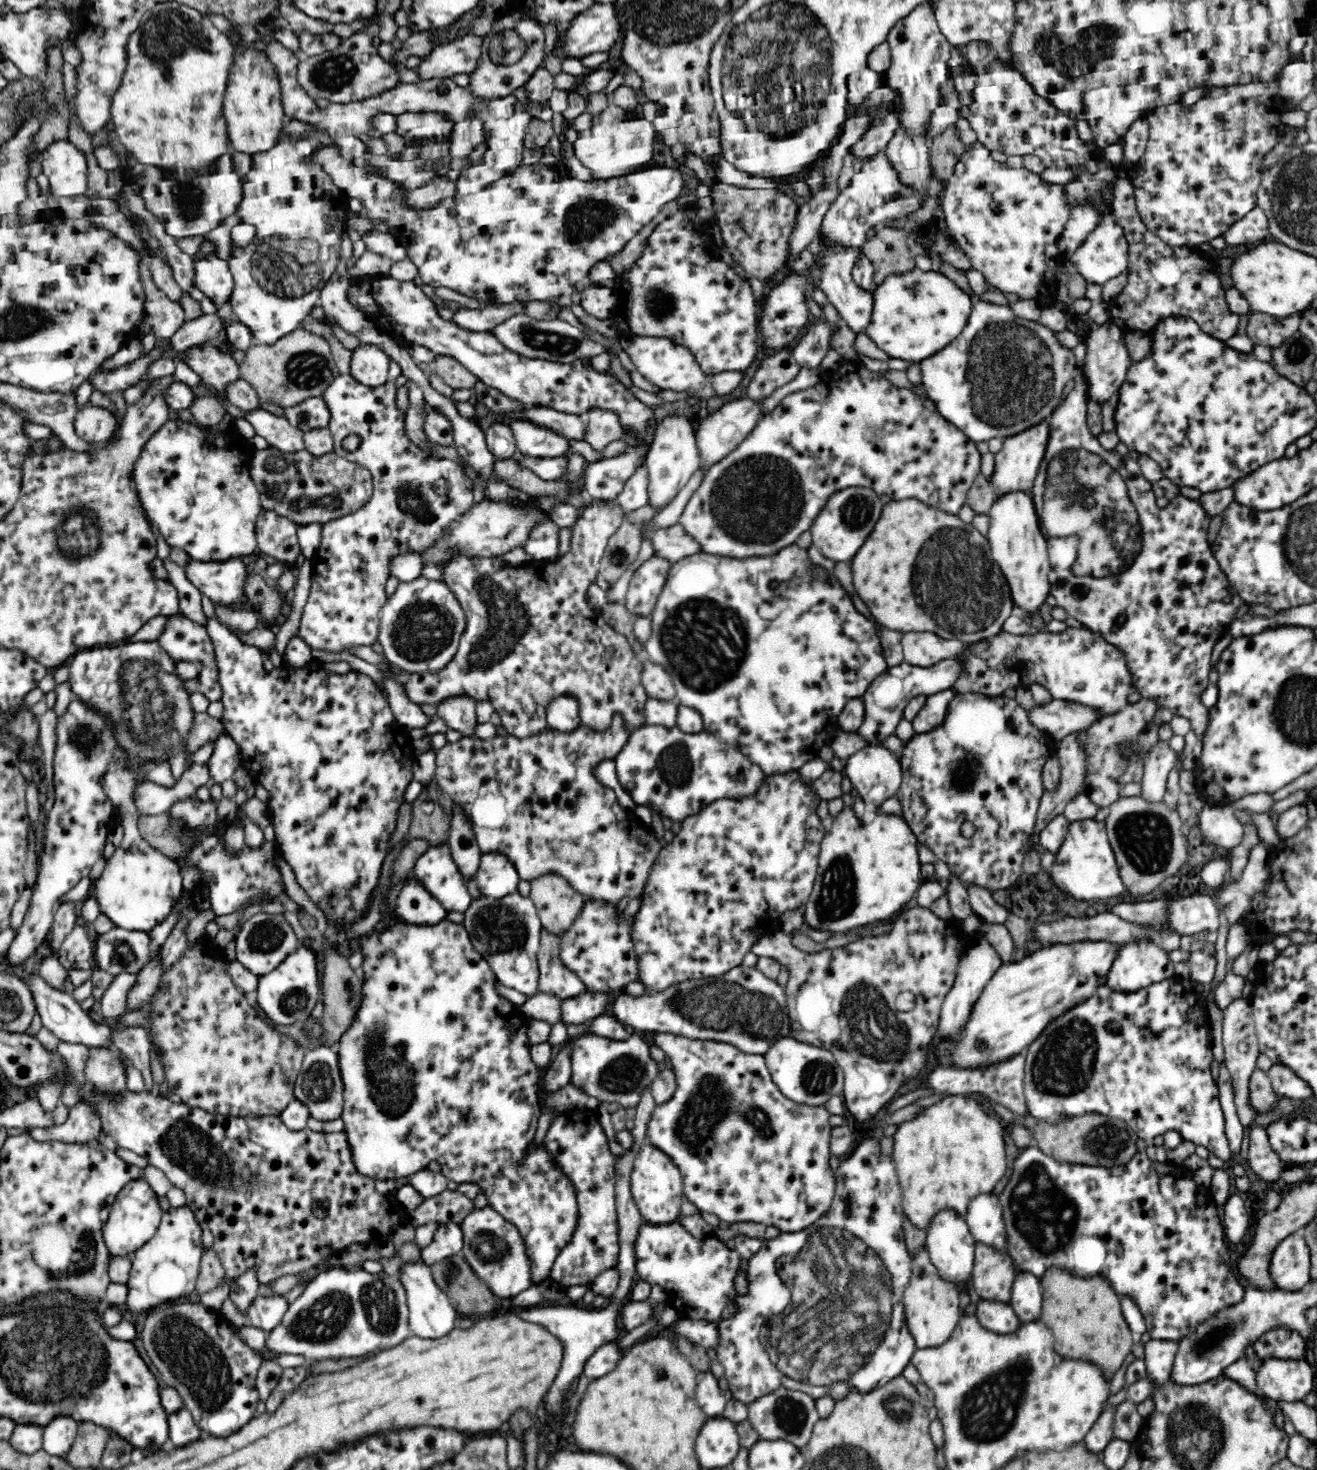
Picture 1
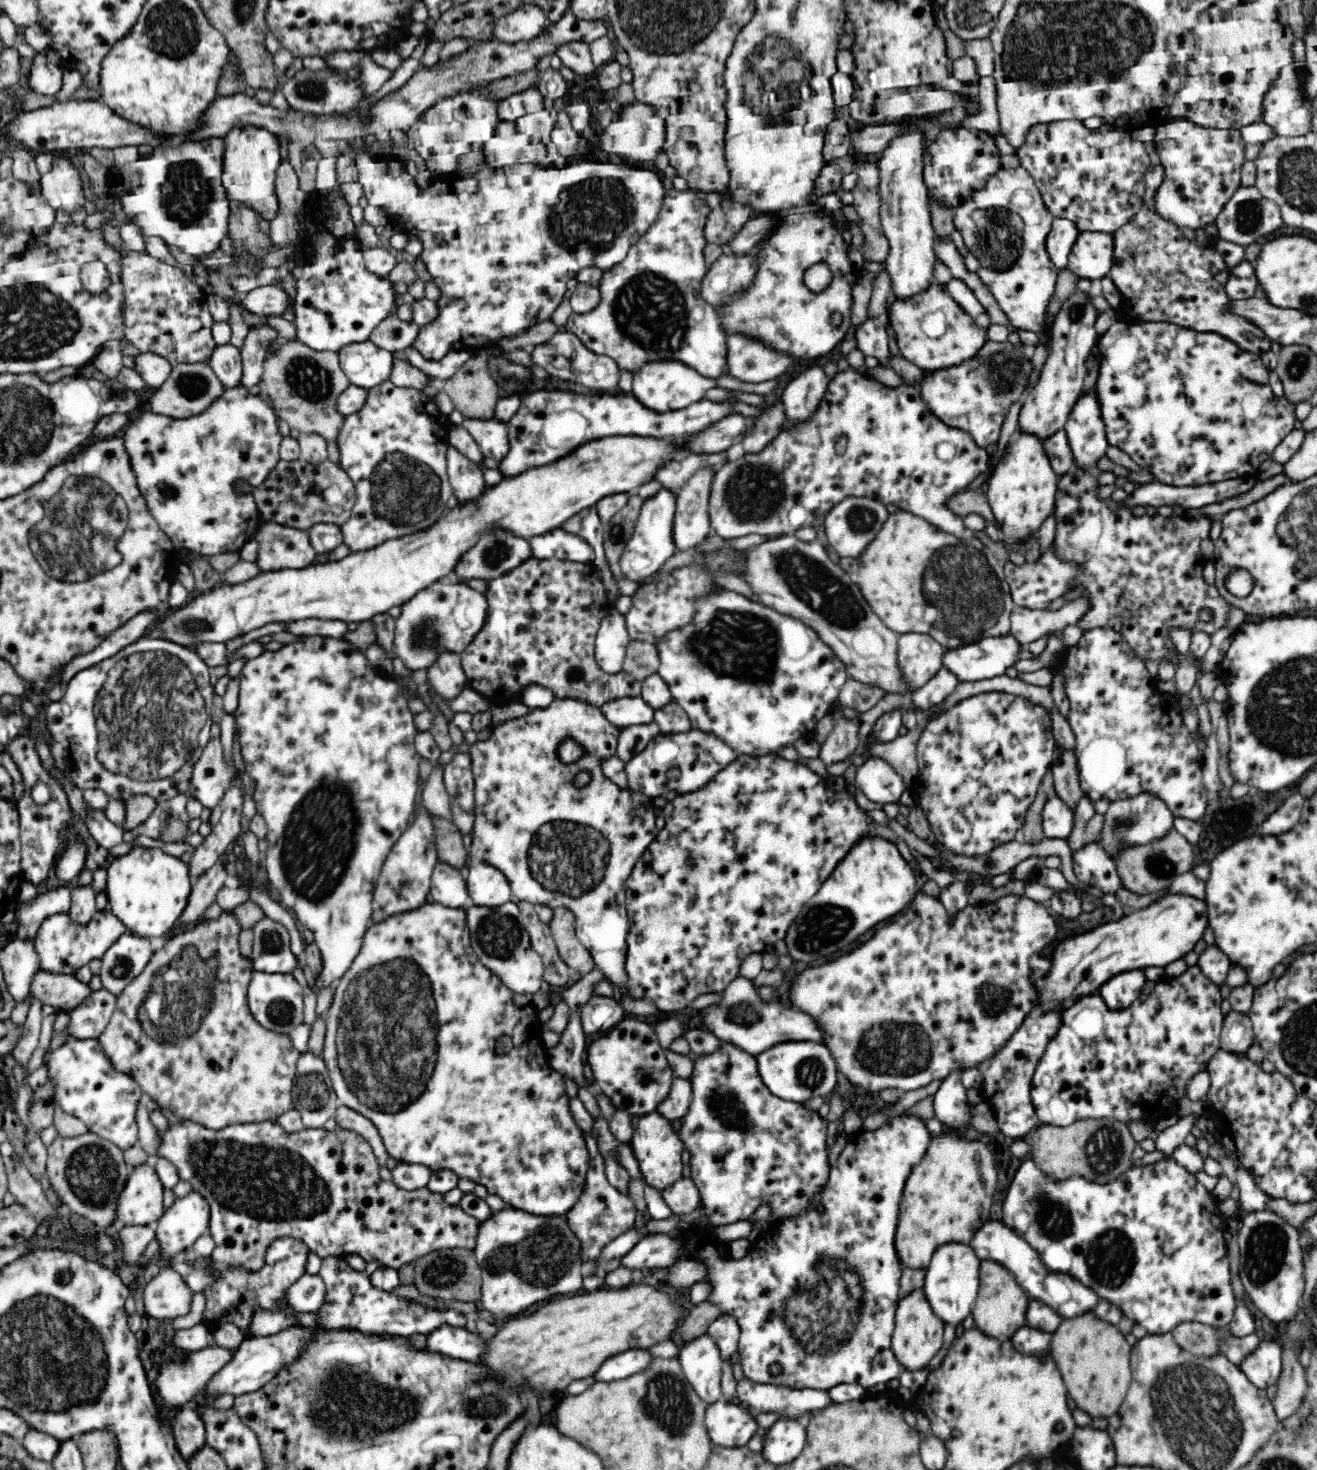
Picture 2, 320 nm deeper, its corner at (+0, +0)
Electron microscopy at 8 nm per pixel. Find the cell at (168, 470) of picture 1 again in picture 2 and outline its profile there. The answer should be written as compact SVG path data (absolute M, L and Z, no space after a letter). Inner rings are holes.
M242 386L225 388L224 392L202 414L191 416L190 418L173 419L152 412L143 412L134 420L131 420L120 435L122 436L122 441L124 441L124 449L126 449L128 457L130 457L132 471L134 471L134 476L136 477L136 484L146 502L148 511L156 519L160 528L171 538L174 546L206 554L206 556L212 556L212 554L224 554L224 552L238 553L247 542L255 538L255 532L262 523L256 500L252 494L238 496L232 489L232 482L234 480L246 480L250 486L261 486L266 478L268 478L270 471L275 469L281 461L279 448L284 437L278 431L278 416L269 400L264 400L259 395L250 393L248 389Z

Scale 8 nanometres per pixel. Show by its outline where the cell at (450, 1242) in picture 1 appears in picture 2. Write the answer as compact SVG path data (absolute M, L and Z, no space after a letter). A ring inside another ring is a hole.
M182 1120L180 1124L172 1125L166 1132L160 1132L160 1148L159 1156L167 1158L178 1168L180 1179L185 1179L192 1185L192 1191L198 1192L208 1200L210 1205L210 1222L209 1228L212 1239L216 1243L216 1248L212 1252L212 1262L215 1268L228 1268L228 1266L243 1266L248 1270L262 1268L266 1255L266 1250L274 1240L283 1237L291 1237L300 1240L310 1249L310 1253L316 1253L320 1258L324 1259L328 1256L340 1256L344 1258L346 1255L360 1256L367 1262L376 1260L381 1267L392 1267L399 1269L402 1265L414 1265L422 1256L430 1254L430 1252L446 1249L446 1248L464 1248L474 1251L476 1248L476 1240L478 1231L482 1222L464 1212L464 1209L458 1205L450 1205L446 1203L444 1194L432 1192L428 1186L418 1188L418 1190L401 1190L397 1188L392 1181L383 1180L378 1173L379 1162L376 1160L372 1147L366 1142L364 1137L358 1135L354 1131L335 1128L332 1131L325 1129L302 1129L298 1132L288 1133L277 1122L265 1120L264 1122L233 1124L220 1130L212 1130L204 1128L190 1120Z

